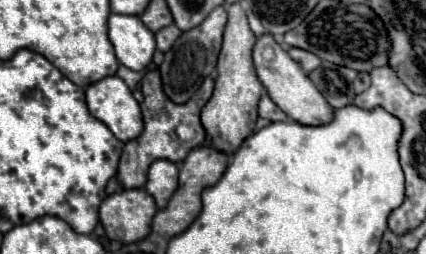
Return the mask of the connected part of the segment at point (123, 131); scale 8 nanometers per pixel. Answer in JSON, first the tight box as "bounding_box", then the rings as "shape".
{"bounding_box":[86,76,144,142],"shape":[[[108,76],[90,84],[86,104],[92,116],[104,122],[118,140],[128,142],[140,136],[144,128],[140,104],[122,78]]]}

